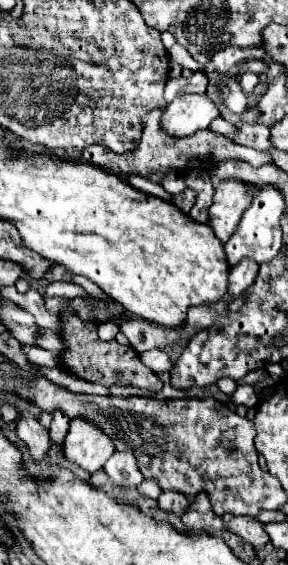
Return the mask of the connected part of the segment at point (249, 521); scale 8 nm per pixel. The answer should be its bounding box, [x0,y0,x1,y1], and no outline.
[223,514,269,546]

